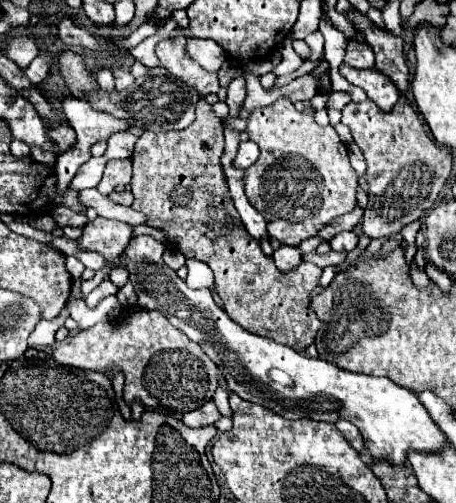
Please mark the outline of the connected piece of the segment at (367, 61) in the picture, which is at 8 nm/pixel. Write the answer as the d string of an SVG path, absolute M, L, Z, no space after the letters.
M349 41L347 55L343 61L355 69L369 69L375 65L375 57L373 57L373 51L369 49L369 45L357 43L357 41Z

